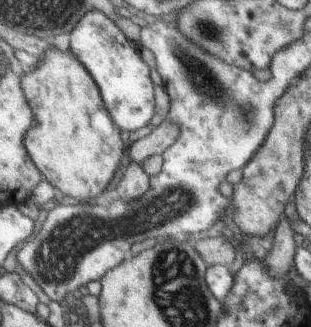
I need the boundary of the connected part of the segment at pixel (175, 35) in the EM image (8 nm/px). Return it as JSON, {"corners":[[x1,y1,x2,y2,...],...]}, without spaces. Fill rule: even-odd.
{"corners":[[160,20,148,24,141,29,139,44,154,54,155,69,169,96,169,111,165,118,173,120,180,132,177,139,162,153,160,171,150,177,150,191,142,198,126,202,108,195,99,203,69,201,58,204,46,215,34,239,29,239,16,250,16,260,30,273,30,277,35,279,49,299,62,305,67,295,84,292,87,283,97,279,101,281,113,268,131,257,133,242,155,237,203,236,203,229,217,227,219,211,227,209,227,199,219,197,217,193,221,175,231,169,243,167,253,157,273,125,273,107,285,93,286,84,273,79,257,81,246,69,223,63,209,52,198,48,182,35,175,22]]}

